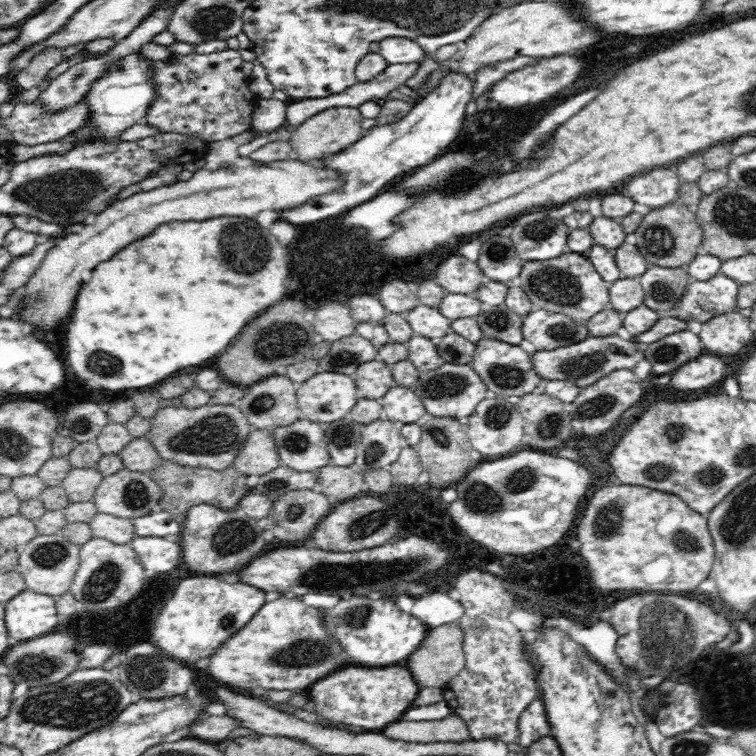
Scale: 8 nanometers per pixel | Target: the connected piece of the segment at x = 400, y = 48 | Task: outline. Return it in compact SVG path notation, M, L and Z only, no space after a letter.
M389 37L380 41L379 53L387 60L387 64L422 65L430 57L439 62L435 54L429 56L418 43L408 38Z

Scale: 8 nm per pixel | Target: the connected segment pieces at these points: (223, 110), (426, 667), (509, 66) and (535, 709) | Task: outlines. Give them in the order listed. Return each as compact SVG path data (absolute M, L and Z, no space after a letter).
M229 48L210 54L177 55L167 61L152 61L157 97L148 109L147 123L164 133L197 134L205 142L224 140L248 130L258 99L248 89L242 62L238 51Z
M458 623L443 624L427 630L424 644L412 652L407 658L407 669L415 681L424 687L436 689L444 688L453 676L456 676L465 667L465 654L462 648L462 629Z
M516 56L516 58L498 62L492 66L485 66L476 74L476 83L472 88L472 97L477 98L489 85L502 80L510 72L537 64L539 60L539 58L532 58L532 56Z
M540 694L524 709L517 727L519 732L515 746L529 747L533 742L551 736L552 727L546 719L546 709Z

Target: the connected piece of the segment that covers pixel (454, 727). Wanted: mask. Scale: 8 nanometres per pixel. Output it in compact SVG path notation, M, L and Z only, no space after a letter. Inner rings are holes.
M451 714L442 720L402 721L387 724L381 731L386 738L404 742L464 742L470 740L470 731L458 715Z

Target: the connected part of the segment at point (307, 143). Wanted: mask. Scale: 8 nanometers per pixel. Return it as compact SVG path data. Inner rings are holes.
M332 107L308 117L302 124L294 127L288 142L292 150L296 151L296 160L305 163L317 162L324 157L344 151L360 140L365 133L360 122L362 122L362 115L358 107Z

